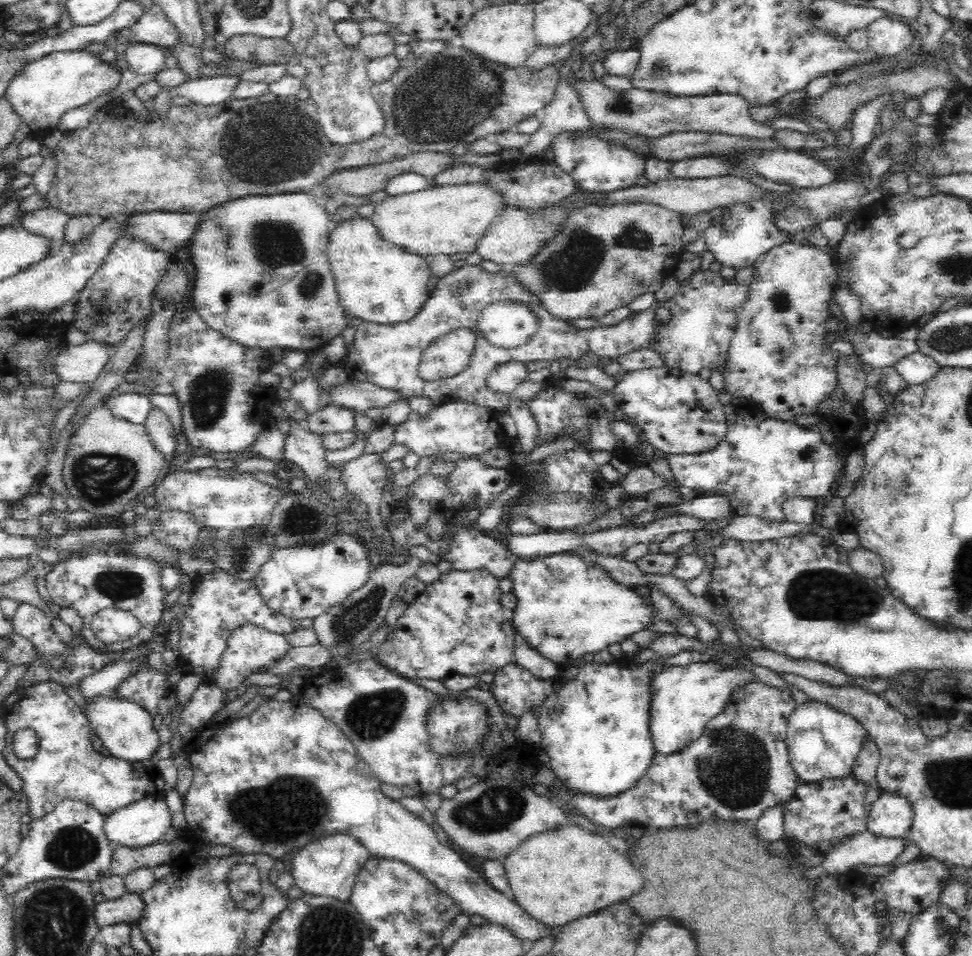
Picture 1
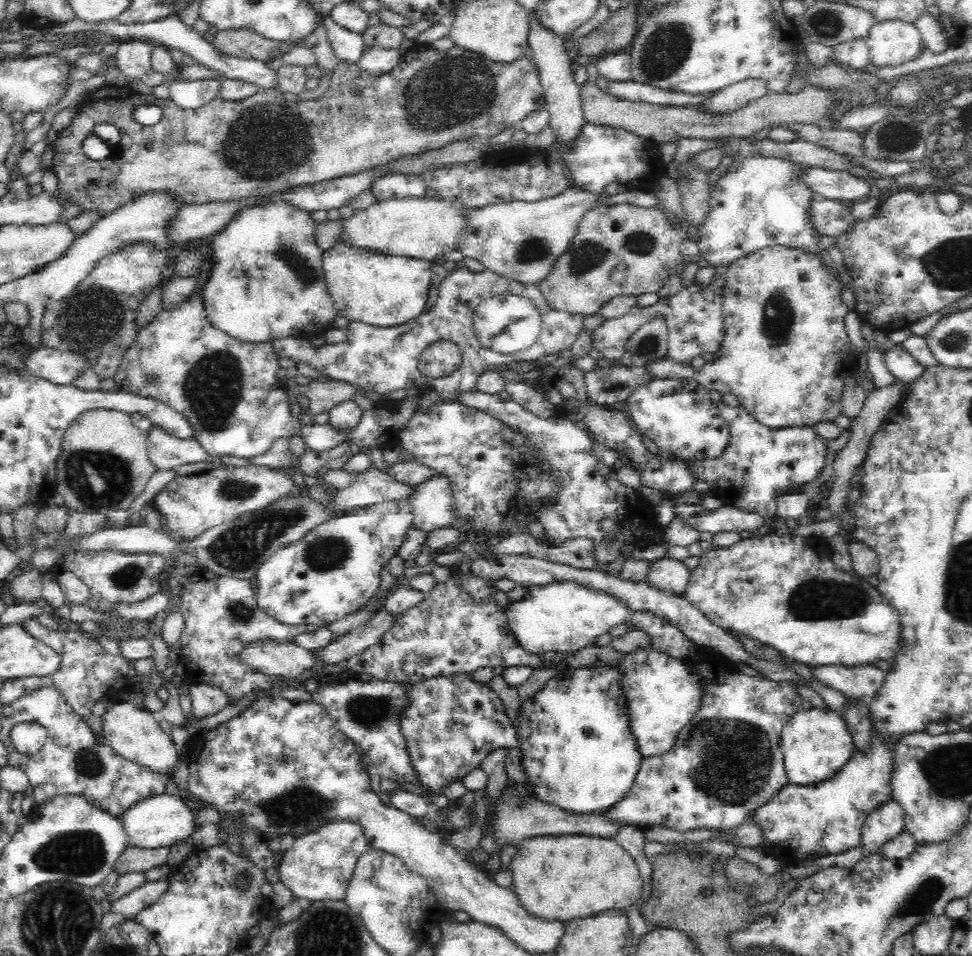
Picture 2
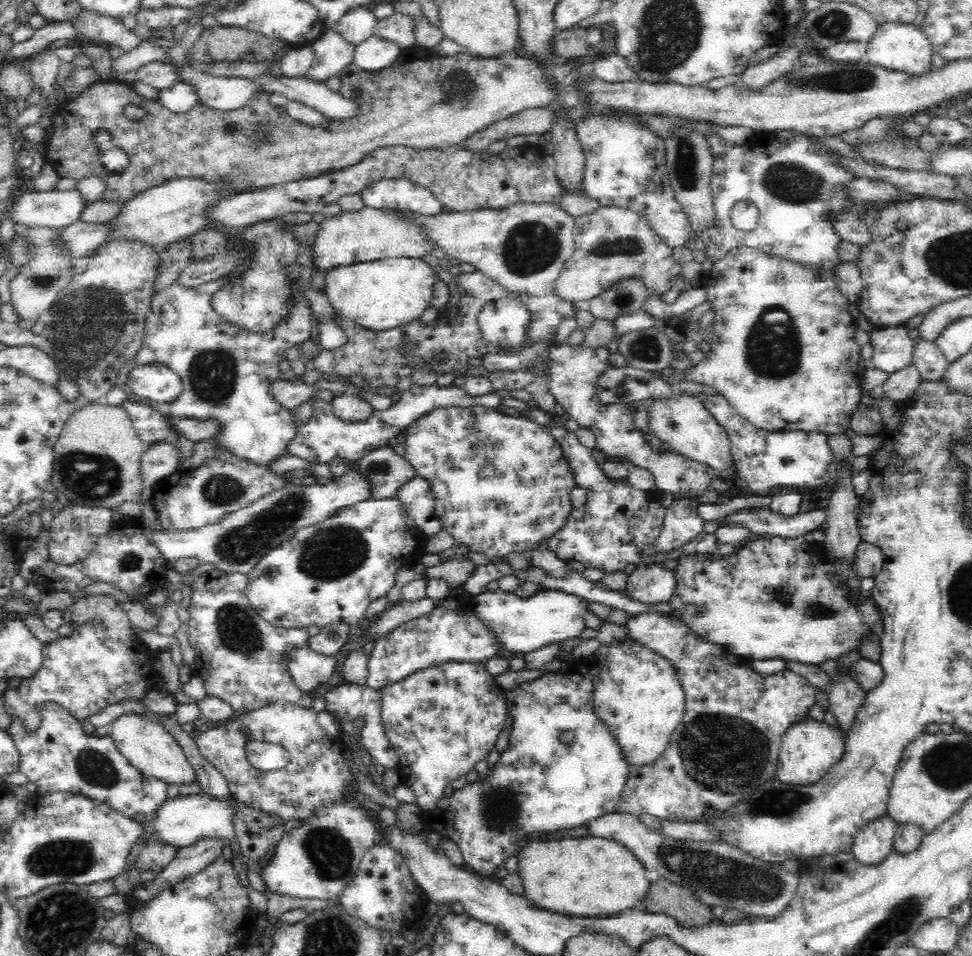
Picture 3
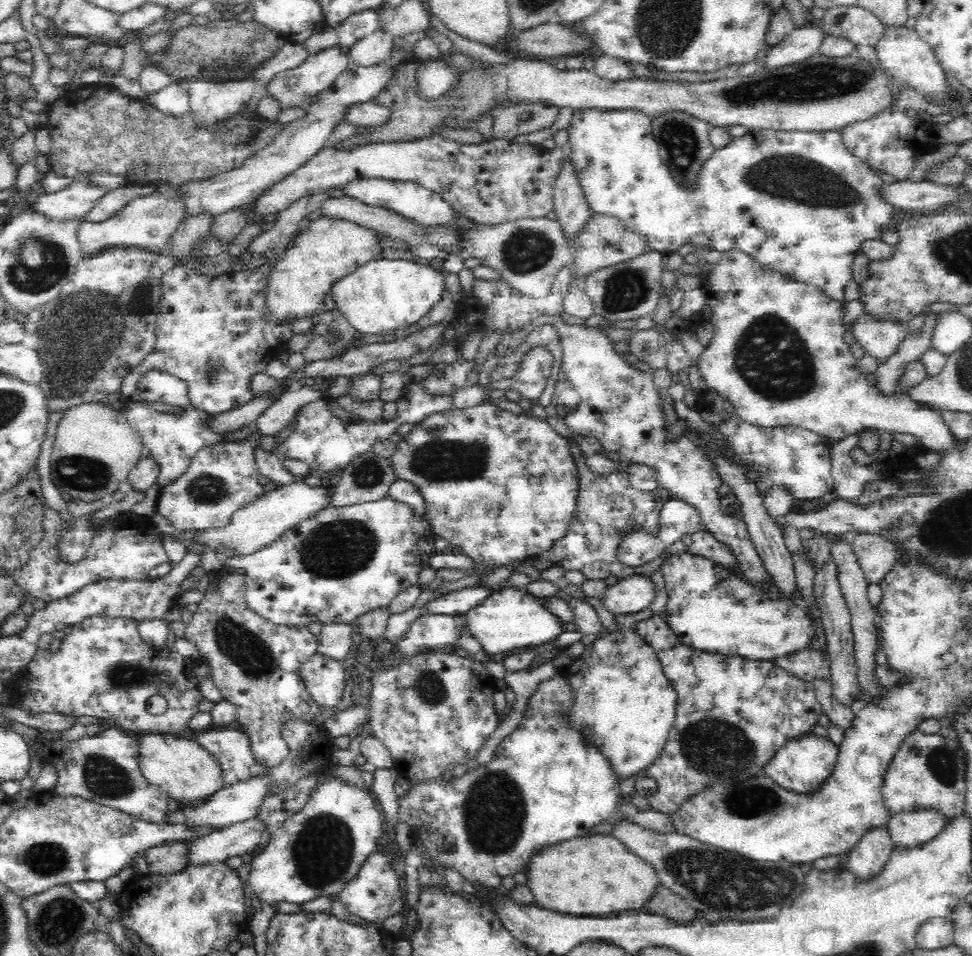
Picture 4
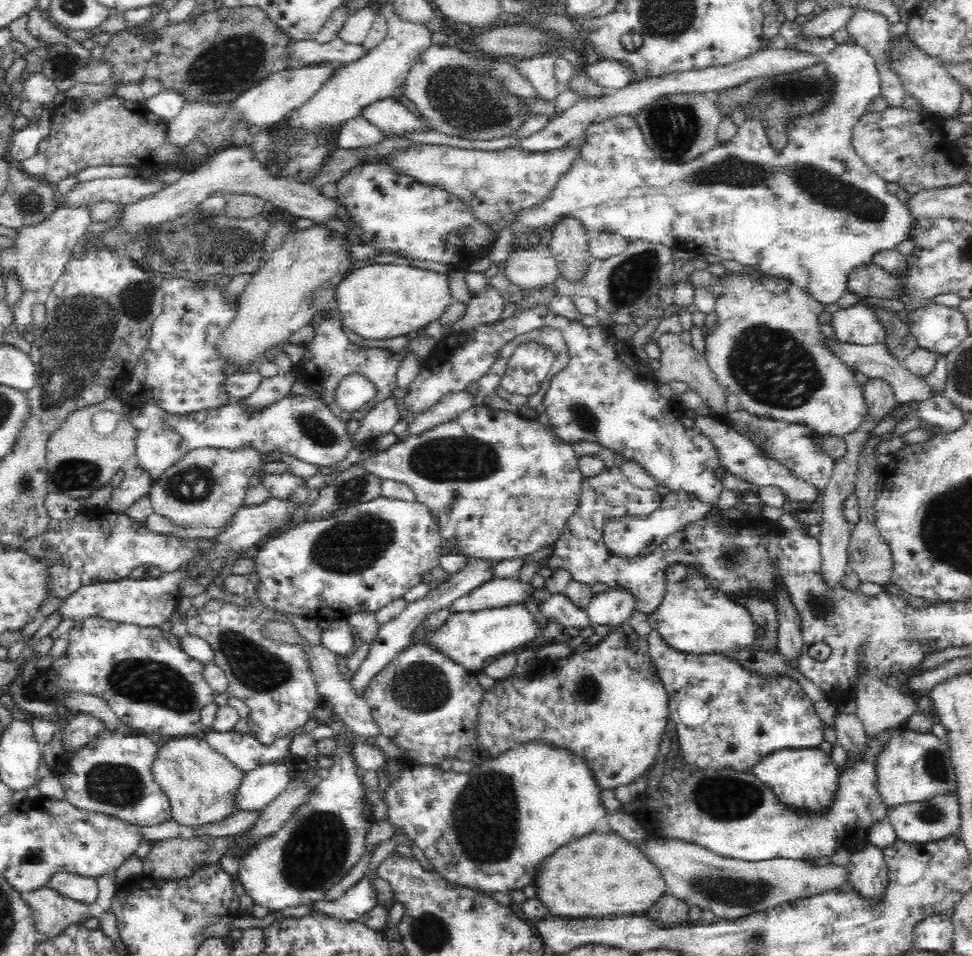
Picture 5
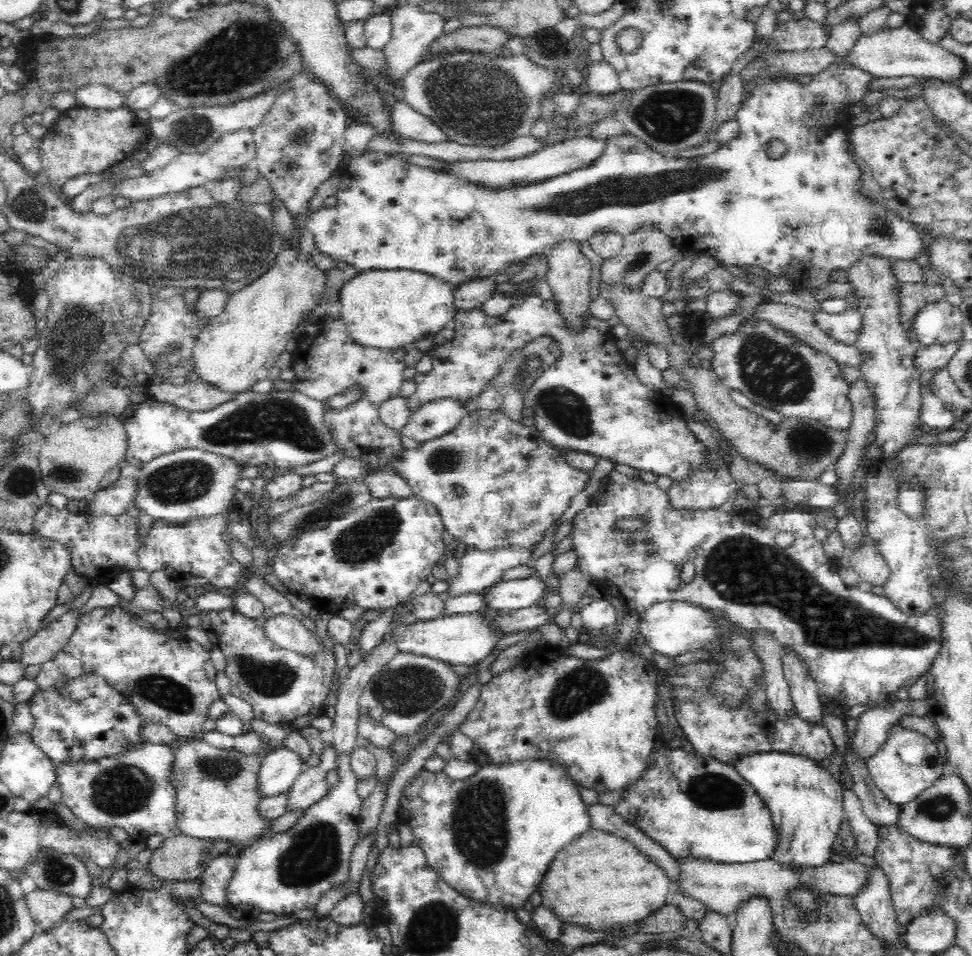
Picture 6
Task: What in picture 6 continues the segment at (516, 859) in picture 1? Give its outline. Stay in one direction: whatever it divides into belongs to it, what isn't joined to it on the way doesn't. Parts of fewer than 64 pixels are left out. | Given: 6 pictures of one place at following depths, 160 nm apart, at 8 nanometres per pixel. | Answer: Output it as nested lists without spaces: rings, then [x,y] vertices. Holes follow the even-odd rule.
[[[589,828],[583,832],[566,848],[564,852],[556,856],[552,862],[552,868],[548,870],[548,876],[538,887],[544,908],[548,908],[560,922],[564,924],[578,924],[582,928],[588,928],[592,932],[620,932],[622,928],[630,926],[632,922],[644,920],[650,914],[667,904],[667,897],[673,891],[670,880],[663,869],[648,855],[636,848],[631,842],[617,837],[608,831]]]

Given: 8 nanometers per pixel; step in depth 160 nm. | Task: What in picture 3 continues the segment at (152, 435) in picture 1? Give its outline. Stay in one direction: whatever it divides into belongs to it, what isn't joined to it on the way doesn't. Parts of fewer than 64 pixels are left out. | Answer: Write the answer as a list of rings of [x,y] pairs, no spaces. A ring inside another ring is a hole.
[[[169,444],[153,445],[147,448],[140,459],[140,478],[145,487],[155,487],[178,470],[179,458],[175,448]]]

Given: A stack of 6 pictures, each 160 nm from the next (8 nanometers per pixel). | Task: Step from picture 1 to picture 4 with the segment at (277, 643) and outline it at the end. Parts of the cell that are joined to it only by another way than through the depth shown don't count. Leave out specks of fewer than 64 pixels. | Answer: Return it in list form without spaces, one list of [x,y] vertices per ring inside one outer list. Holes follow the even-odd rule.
[[[318,652],[302,664],[300,676],[306,683],[308,693],[320,706],[338,708],[342,700],[348,698],[349,690],[344,682],[346,670],[341,664],[340,660]]]

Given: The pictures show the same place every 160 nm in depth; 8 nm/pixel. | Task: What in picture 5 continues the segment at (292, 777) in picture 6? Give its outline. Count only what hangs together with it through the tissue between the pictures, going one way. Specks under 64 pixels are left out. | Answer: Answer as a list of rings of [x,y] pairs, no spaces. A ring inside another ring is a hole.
[[[283,760],[270,761],[247,772],[236,795],[239,810],[263,810],[291,782],[291,768]]]

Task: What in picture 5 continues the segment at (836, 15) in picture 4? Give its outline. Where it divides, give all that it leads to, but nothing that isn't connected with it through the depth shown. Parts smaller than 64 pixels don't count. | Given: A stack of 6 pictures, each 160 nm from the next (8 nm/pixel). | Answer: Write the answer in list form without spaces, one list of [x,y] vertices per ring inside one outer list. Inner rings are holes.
[[[864,9],[858,10],[846,24],[848,34],[874,56],[880,74],[888,76],[894,72],[886,65],[883,52],[889,44],[890,26],[883,14]]]

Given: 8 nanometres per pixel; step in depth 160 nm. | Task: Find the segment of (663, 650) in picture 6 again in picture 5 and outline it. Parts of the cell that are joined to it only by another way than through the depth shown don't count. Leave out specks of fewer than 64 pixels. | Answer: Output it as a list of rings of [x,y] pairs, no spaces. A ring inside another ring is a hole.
[[[674,564],[665,570],[665,594],[661,597],[661,603],[654,612],[648,615],[651,630],[656,630],[665,646],[673,648],[684,654],[726,654],[728,651],[738,647],[753,649],[753,640],[759,635],[759,630],[753,626],[746,606],[742,603],[734,604],[727,599],[725,594],[714,592],[705,582],[705,578],[697,576],[697,570],[685,566],[685,564]]]

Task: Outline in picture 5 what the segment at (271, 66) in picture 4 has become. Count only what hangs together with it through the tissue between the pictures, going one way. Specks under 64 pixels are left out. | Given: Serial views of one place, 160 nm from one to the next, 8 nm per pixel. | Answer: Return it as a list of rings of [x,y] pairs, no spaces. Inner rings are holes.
[[[339,36],[327,43],[315,38],[291,41],[286,48],[290,60],[301,62],[302,65],[328,62],[346,66],[360,60],[367,51],[364,45],[346,44]]]

